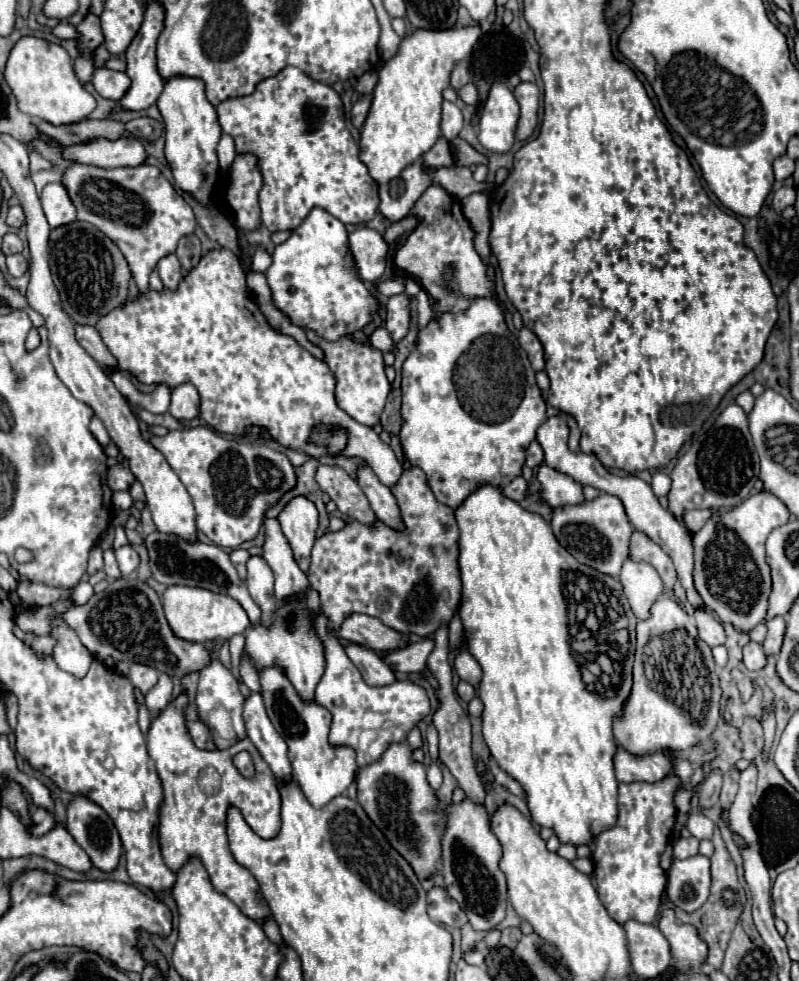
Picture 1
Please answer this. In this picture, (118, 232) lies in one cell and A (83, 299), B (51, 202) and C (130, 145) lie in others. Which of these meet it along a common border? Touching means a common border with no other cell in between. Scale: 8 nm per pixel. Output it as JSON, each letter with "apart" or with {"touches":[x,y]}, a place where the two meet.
{"A":{"touches":[111,240]},"B":{"touches":[69,199]},"C":{"touches":[107,167]}}

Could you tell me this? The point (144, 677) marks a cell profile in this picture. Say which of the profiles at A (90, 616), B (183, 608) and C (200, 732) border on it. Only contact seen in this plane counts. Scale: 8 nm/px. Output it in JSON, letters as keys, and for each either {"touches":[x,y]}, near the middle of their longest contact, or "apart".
{"A":{"touches":[147,666]},"B":"apart","C":"apart"}

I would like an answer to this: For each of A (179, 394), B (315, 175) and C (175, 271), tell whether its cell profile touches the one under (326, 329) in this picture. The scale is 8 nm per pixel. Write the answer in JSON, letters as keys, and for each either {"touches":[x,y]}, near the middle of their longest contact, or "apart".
{"A":"apart","B":{"touches":[327,212]},"C":"apart"}

